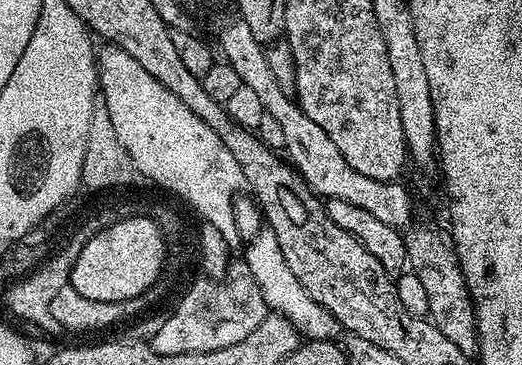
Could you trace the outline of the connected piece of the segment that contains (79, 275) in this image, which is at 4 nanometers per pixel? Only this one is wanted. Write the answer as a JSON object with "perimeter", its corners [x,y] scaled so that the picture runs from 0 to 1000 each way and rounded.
{"perimeter":[[[241,589],[228,608],[205,619],[144,707],[144,729],[132,753],[132,778],[159,816],[182,816],[182,827],[228,827],[274,808],[307,767],[318,701],[310,693],[307,619],[285,592]]]}

